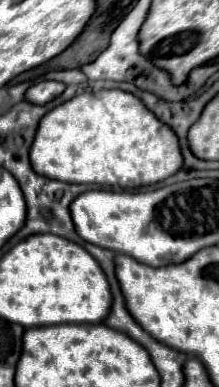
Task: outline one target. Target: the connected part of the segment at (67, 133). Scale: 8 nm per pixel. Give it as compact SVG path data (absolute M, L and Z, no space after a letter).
M120 89L76 95L48 111L30 147L34 173L64 183L136 189L154 185L182 167L178 139L140 99Z

